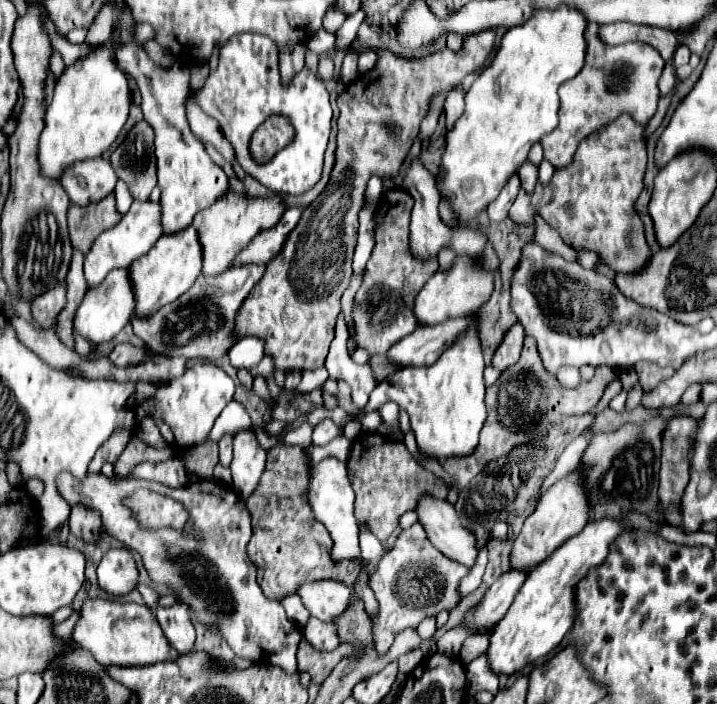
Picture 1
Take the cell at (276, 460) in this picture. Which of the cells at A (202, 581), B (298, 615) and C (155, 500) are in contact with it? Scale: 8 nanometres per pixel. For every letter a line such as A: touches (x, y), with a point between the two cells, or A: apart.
A: touches (250, 558)
B: touches (287, 595)
C: apart

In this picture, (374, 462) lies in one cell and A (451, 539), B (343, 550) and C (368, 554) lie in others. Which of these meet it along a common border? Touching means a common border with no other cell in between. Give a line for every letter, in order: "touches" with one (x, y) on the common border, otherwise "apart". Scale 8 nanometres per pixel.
A: touches (427, 494)
B: touches (353, 494)
C: touches (373, 533)

